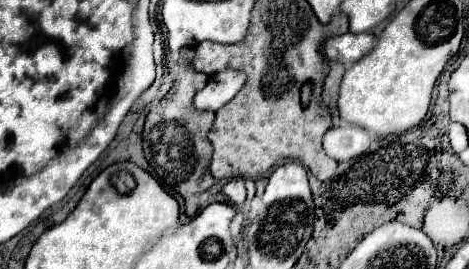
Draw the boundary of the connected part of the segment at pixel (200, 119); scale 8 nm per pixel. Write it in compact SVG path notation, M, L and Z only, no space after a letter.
M192 65L182 67L178 79L174 81L168 95L150 109L144 125L144 155L150 163L150 169L154 171L156 179L168 187L174 189L184 197L186 203L186 215L194 217L198 211L198 197L208 187L212 187L214 179L208 171L210 159L212 159L212 145L208 141L208 131L214 123L212 111L198 111L194 107L194 95L206 87L208 75L194 71Z

